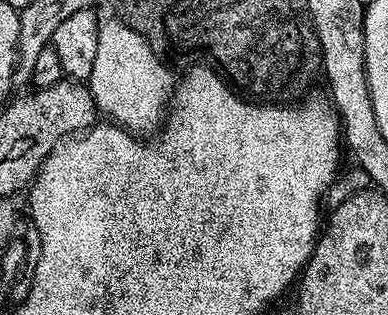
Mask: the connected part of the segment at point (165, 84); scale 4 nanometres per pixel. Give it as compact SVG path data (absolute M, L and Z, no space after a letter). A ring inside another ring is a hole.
M118 18L100 22L97 33L97 57L89 80L91 101L100 116L132 135L150 136L158 132L169 110L173 94L172 72L168 64L149 49L145 37Z

